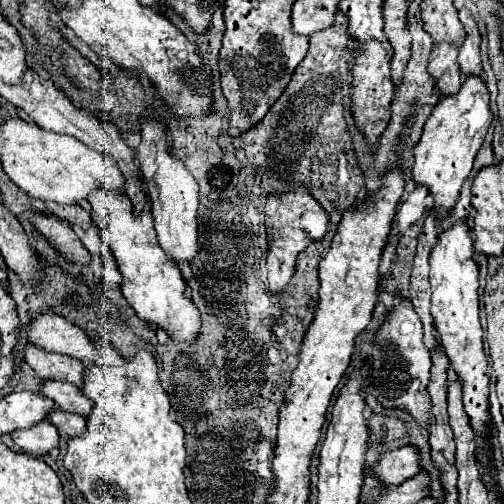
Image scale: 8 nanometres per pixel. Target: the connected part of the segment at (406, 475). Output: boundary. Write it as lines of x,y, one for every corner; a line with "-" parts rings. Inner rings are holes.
415,445
395,449
391,453
385,453
375,463
375,475
385,485
399,485
399,483
415,477
421,471
419,459
421,459
421,453

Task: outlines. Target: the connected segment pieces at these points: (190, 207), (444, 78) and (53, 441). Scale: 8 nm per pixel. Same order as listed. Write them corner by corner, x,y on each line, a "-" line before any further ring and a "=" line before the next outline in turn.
147,119
141,127
141,145
135,149
137,159
141,163
141,173
145,175
145,181
149,183
149,199
155,219
155,231
161,249
167,253
169,259
173,259
177,265
181,261
191,263
201,247
199,247
199,225
197,225
197,181
193,175
185,169
181,161
171,159
169,155
169,137
165,133
165,121
153,121
=
437,43
429,57
429,73
435,77
443,95
453,95
463,83
461,67
457,67
457,51
453,43
=
41,421
25,431
13,431
13,441
29,455
43,457
51,449
59,447
59,431
49,421

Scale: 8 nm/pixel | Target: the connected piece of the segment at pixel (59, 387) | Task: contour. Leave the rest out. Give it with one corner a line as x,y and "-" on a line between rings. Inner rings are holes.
45,381
41,393
55,401
55,405
65,413
77,413
85,419
93,409
93,403
73,385
67,381

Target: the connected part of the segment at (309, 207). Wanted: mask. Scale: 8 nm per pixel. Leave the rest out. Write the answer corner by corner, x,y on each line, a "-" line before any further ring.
301,183
293,191
287,191
285,195
269,193
267,203
263,209
265,215
265,227
267,227
267,281
271,295
281,295
285,285
289,285
291,277
297,271
297,259
299,253
303,253
309,245
313,245
317,239
321,239
327,233
329,227
329,215
309,195
309,189

